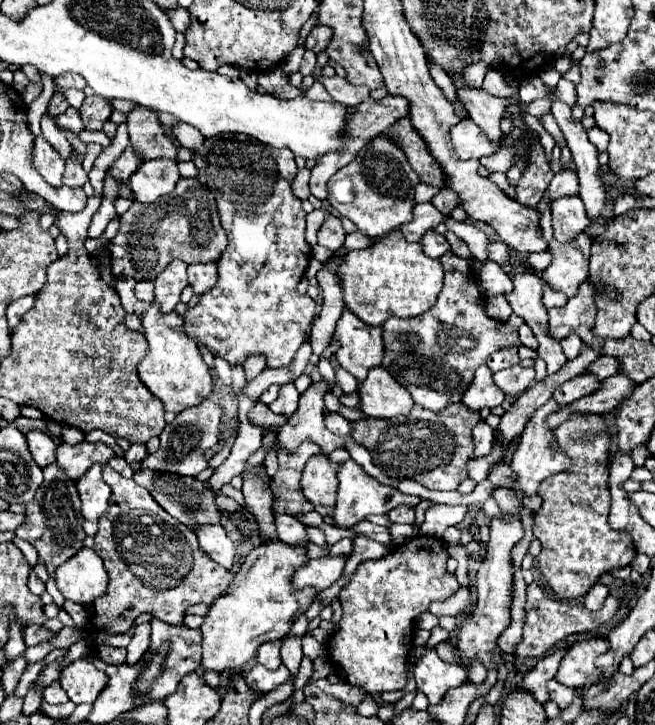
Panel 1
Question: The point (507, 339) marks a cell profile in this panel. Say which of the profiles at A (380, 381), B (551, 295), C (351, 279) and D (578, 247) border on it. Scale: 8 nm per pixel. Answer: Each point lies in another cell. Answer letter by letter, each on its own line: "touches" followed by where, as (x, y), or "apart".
A: touches (399, 383)
B: apart
C: touches (428, 308)
D: apart

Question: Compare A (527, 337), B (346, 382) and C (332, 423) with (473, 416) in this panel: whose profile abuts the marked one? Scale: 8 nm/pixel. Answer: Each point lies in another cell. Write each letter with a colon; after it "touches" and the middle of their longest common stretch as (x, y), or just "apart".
A: apart
B: apart
C: touches (350, 428)

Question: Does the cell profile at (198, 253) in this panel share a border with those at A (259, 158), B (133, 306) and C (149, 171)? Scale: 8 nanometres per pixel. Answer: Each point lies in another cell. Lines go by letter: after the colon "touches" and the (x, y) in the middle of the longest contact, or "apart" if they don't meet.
A: touches (218, 215)
B: touches (127, 276)
C: touches (159, 197)

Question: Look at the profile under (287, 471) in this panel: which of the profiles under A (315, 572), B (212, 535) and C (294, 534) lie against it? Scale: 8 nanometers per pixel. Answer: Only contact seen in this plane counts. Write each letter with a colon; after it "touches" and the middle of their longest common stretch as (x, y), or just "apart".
A: apart
B: apart
C: touches (285, 512)

